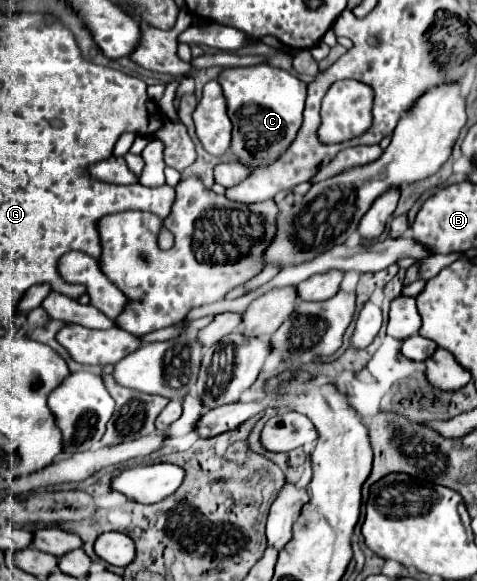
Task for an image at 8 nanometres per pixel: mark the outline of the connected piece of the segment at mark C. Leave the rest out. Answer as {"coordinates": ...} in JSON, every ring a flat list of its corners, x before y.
{"coordinates":[[269,65,227,67,219,73,217,83,227,101,227,115,233,123,233,141,229,153,245,163,251,171,279,159,293,143,301,123,307,99,307,83,285,69]]}

